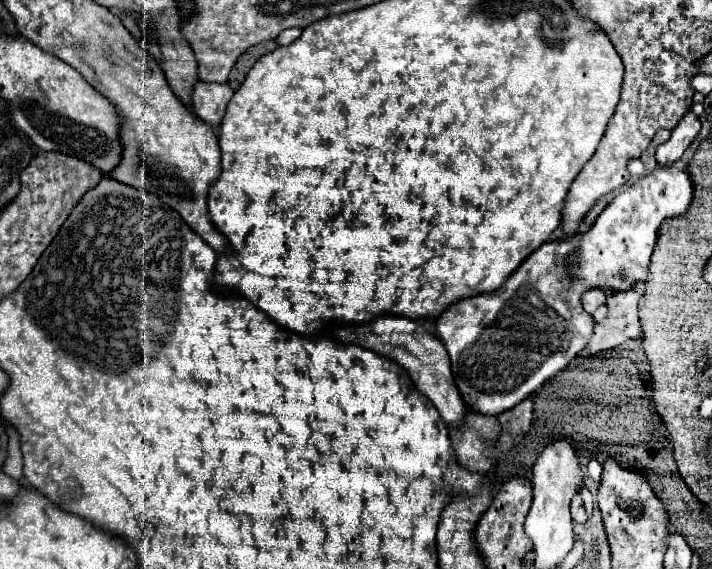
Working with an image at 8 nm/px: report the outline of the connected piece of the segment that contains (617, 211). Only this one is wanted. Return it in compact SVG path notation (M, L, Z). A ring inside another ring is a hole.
M657 167L621 191L585 235L575 235L571 239L561 237L543 243L527 257L525 263L519 265L501 289L451 305L451 309L437 319L437 337L449 353L453 379L463 403L475 413L499 415L527 399L547 379L563 371L593 335L595 321L581 309L581 293L591 287L625 291L635 283L645 281L661 221L685 213L691 199L693 183L687 171L677 167Z

